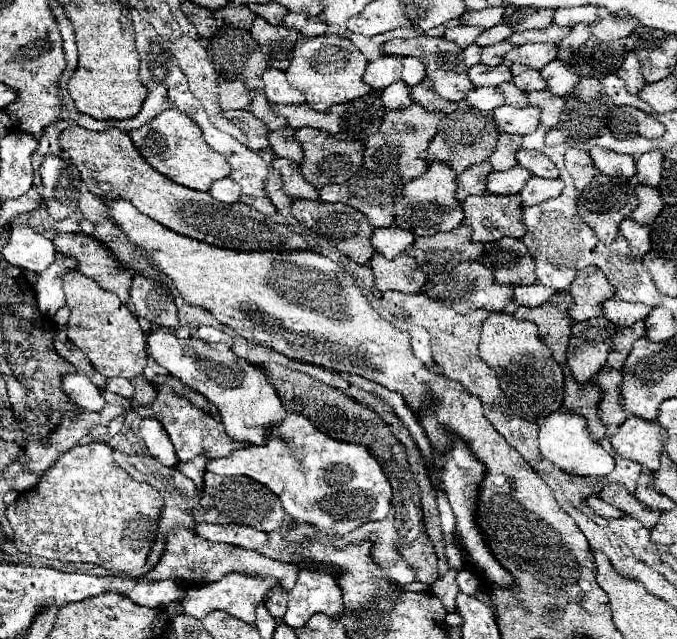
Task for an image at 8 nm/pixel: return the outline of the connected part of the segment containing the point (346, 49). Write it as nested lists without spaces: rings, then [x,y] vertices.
[[[323,34],[315,38],[301,36],[291,66],[287,68],[287,80],[291,86],[299,88],[307,96],[307,104],[315,110],[329,110],[333,104],[349,102],[371,92],[371,86],[363,82],[363,72],[367,68],[367,58],[357,50],[357,46],[339,34]]]

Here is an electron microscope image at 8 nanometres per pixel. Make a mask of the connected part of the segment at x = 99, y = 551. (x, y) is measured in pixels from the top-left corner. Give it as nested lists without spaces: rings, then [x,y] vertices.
[[[91,442],[91,444],[81,444],[81,446],[73,446],[69,452],[65,452],[51,468],[47,468],[39,480],[39,486],[33,486],[27,492],[21,492],[17,496],[17,500],[13,504],[9,504],[5,508],[5,516],[11,522],[13,528],[13,544],[19,552],[29,552],[41,558],[49,558],[49,560],[61,560],[61,562],[91,562],[91,564],[99,564],[107,570],[119,570],[119,572],[130,572],[136,568],[141,568],[147,561],[147,556],[151,552],[151,546],[155,542],[155,532],[157,532],[157,522],[161,518],[161,510],[165,506],[165,498],[159,494],[159,490],[155,490],[153,486],[145,484],[145,482],[137,482],[133,480],[127,472],[123,472],[119,468],[119,464],[113,460],[111,456],[111,448],[103,442]]]

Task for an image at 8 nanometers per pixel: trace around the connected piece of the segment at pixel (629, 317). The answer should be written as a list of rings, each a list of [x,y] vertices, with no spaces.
[[[607,300],[603,304],[603,316],[611,320],[615,326],[633,326],[639,320],[645,320],[651,306],[643,302],[623,302],[623,300]]]

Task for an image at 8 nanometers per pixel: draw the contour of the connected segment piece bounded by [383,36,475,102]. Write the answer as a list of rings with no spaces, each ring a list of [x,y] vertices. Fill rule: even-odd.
[[[417,36],[417,38],[409,38],[409,40],[391,40],[383,48],[387,50],[387,54],[393,54],[393,56],[415,56],[415,58],[419,58],[427,68],[427,76],[433,82],[433,90],[445,100],[461,102],[467,98],[467,92],[475,88],[475,86],[471,86],[471,80],[467,78],[467,66],[463,62],[463,50],[445,38]]]

